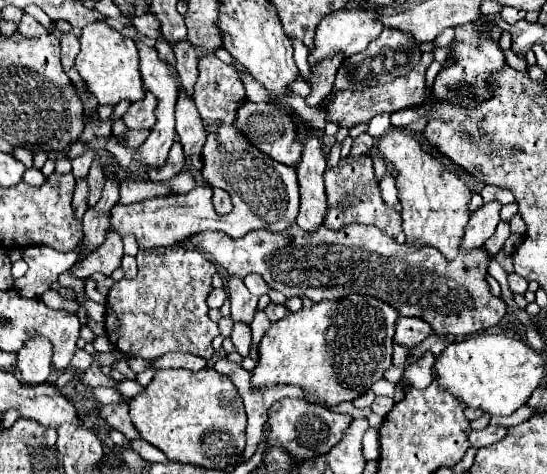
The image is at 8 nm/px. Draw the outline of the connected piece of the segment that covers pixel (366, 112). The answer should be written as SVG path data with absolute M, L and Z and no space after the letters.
M423 53L423 59L419 61L419 65L415 65L415 69L407 73L405 77L397 77L395 81L385 83L385 85L367 87L363 91L339 91L335 93L335 97L331 97L327 103L321 103L319 107L327 109L327 121L335 121L341 127L353 127L357 123L369 123L379 113L393 113L397 109L417 105L425 99L425 93L423 93L425 91L425 69L429 67L431 61L433 61L433 55Z

